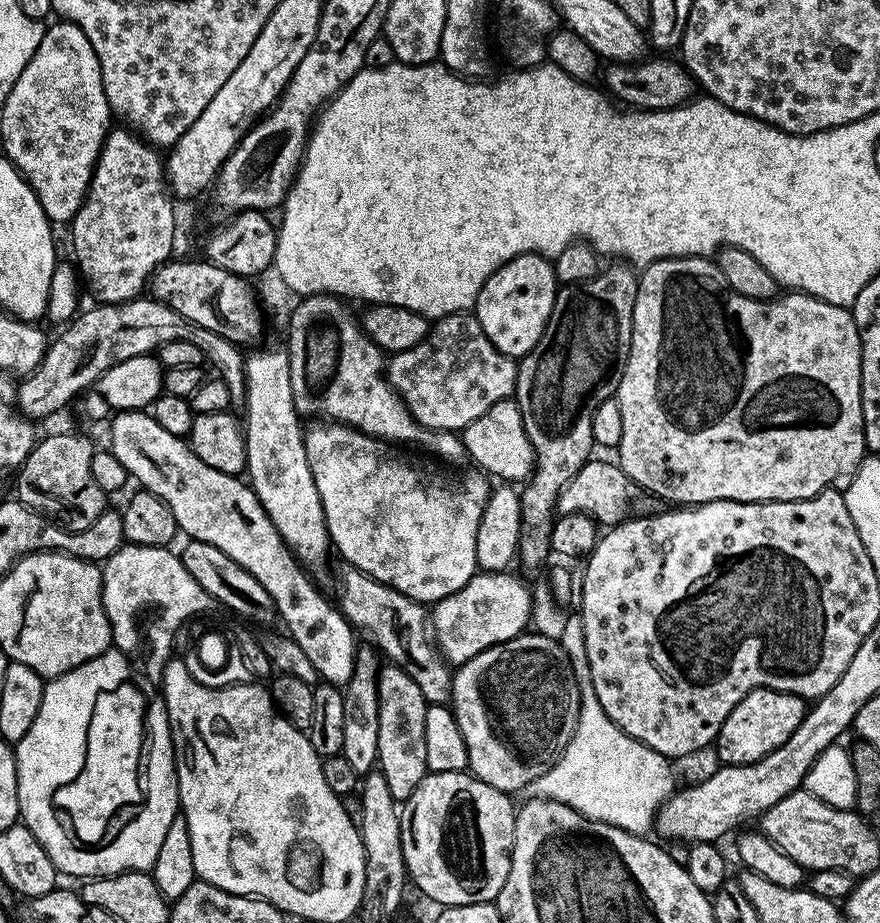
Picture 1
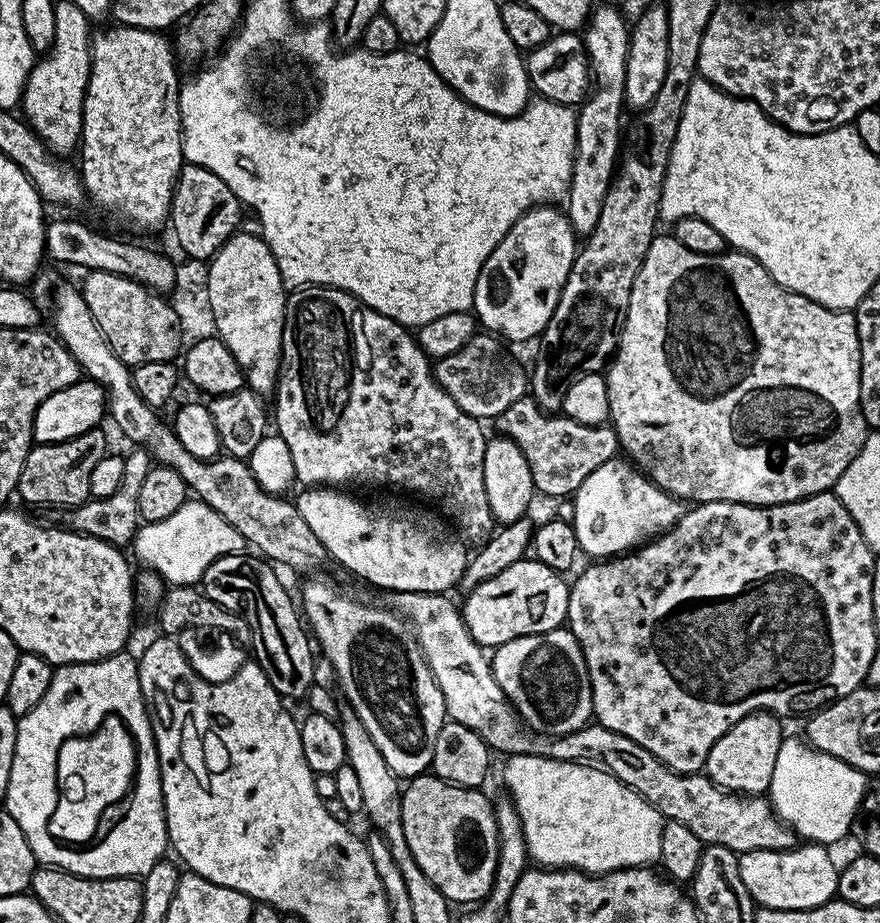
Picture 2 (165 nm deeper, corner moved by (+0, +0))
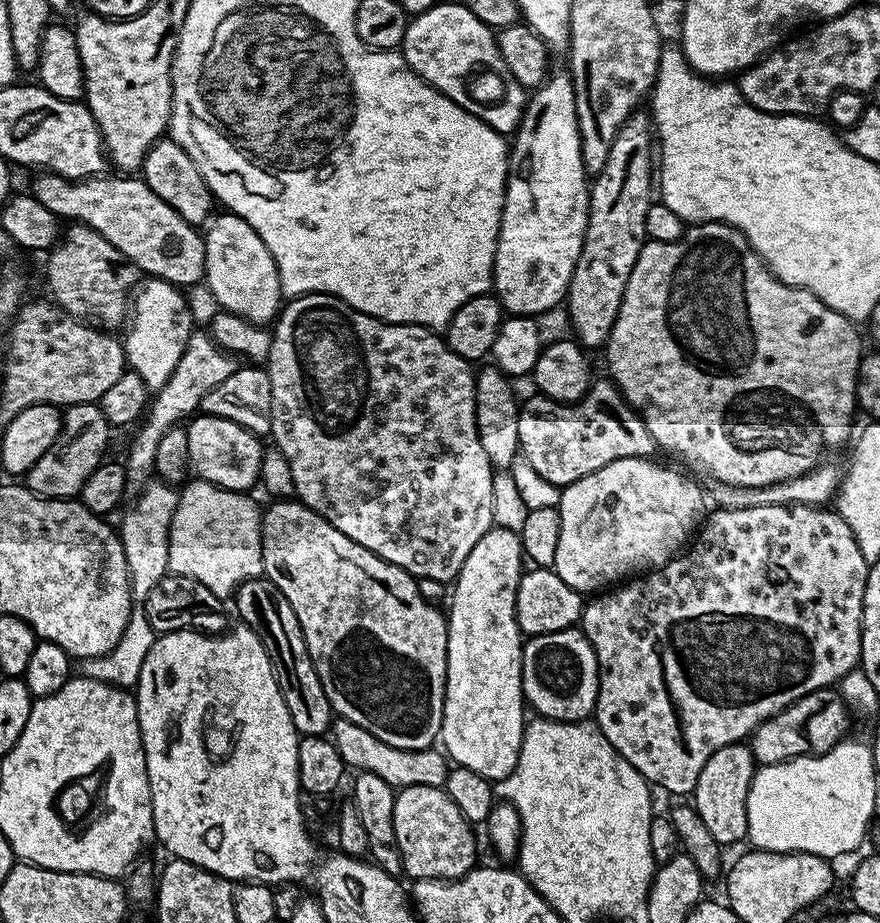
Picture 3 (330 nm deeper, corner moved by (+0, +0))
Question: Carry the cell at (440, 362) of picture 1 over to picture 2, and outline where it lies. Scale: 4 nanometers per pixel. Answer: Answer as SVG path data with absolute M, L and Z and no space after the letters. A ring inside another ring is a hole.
M477 334L462 346L462 350L454 350L446 358L435 361L436 381L458 402L458 406L466 414L475 416L477 420L487 421L487 416L498 418L510 402L518 402L529 391L530 376L524 368L511 356L504 352L505 345L495 335Z

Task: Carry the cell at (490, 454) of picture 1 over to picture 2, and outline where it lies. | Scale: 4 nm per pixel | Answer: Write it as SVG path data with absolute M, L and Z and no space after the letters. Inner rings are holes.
M525 394L518 402L510 402L506 410L498 417L499 431L509 440L513 440L526 454L530 462L530 474L534 478L537 493L544 496L571 497L594 474L598 466L618 456L616 429L608 424L599 424L591 428L574 422L563 414L549 414L536 405L531 395Z

